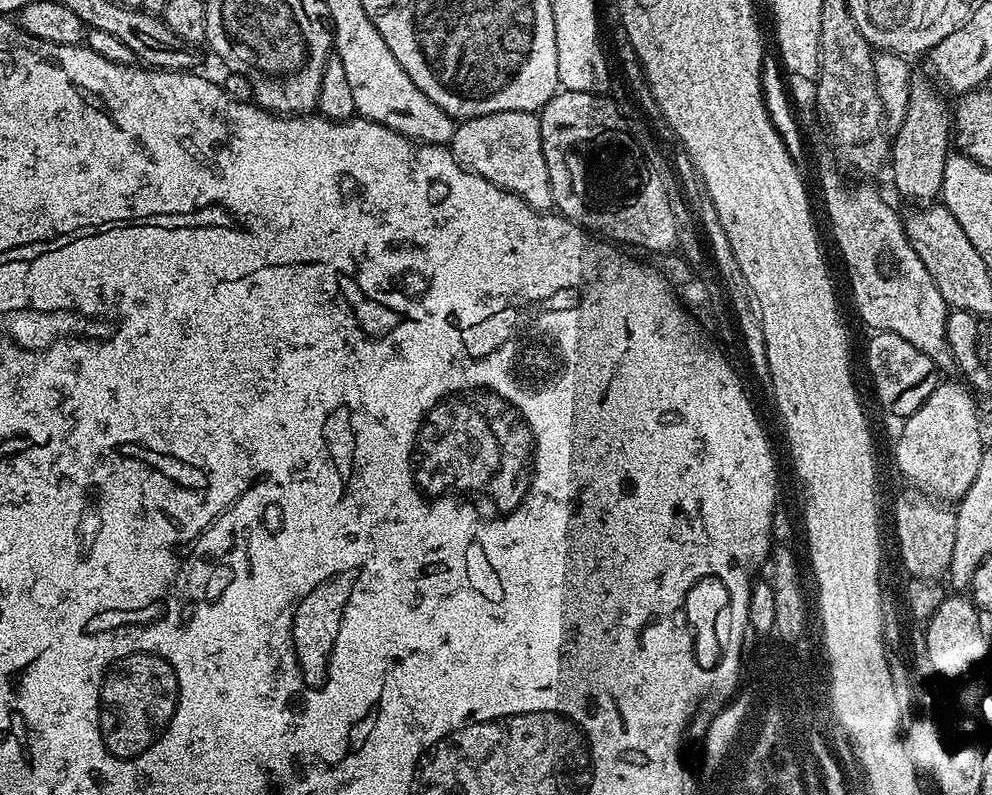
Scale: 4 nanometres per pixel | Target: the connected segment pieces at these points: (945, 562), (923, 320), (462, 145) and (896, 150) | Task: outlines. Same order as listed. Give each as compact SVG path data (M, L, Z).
M916 490L904 492L896 500L896 540L900 543L900 560L909 577L935 580L943 577L954 554L955 511L939 499L927 500Z
M860 182L853 183L850 190L831 189L830 205L830 236L836 239L840 256L848 267L848 284L852 287L852 300L856 303L856 312L860 315L861 322L876 332L889 332L898 334L898 338L906 338L910 346L918 346L918 350L922 350L926 358L934 361L941 373L955 373L956 360L952 357L946 338L946 322L950 311L948 303L942 298L938 286L934 286L930 270L922 266L922 258L914 254L914 246L910 246L902 216L880 197L878 189Z
M502 110L457 123L450 145L454 158L468 171L494 182L504 192L522 198L531 208L553 207L546 158L542 158L542 134L537 113Z
M913 79L909 83L906 114L890 140L892 180L906 199L917 200L920 206L931 205L941 195L943 172L950 155L950 137L954 132L950 104L948 108L947 102L935 92L937 89L925 80Z

